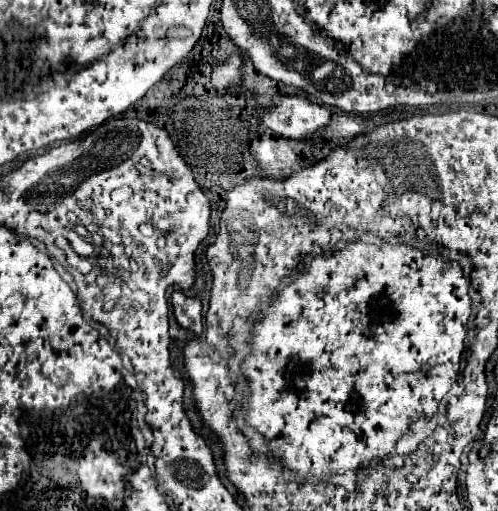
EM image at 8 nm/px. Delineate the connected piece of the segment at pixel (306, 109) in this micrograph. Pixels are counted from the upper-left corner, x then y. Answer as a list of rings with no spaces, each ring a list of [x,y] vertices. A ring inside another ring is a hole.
[[[283,96],[275,98],[275,106],[263,112],[263,122],[273,132],[291,138],[291,140],[309,140],[319,130],[325,130],[331,112],[323,106],[311,104],[307,98],[299,96]]]

